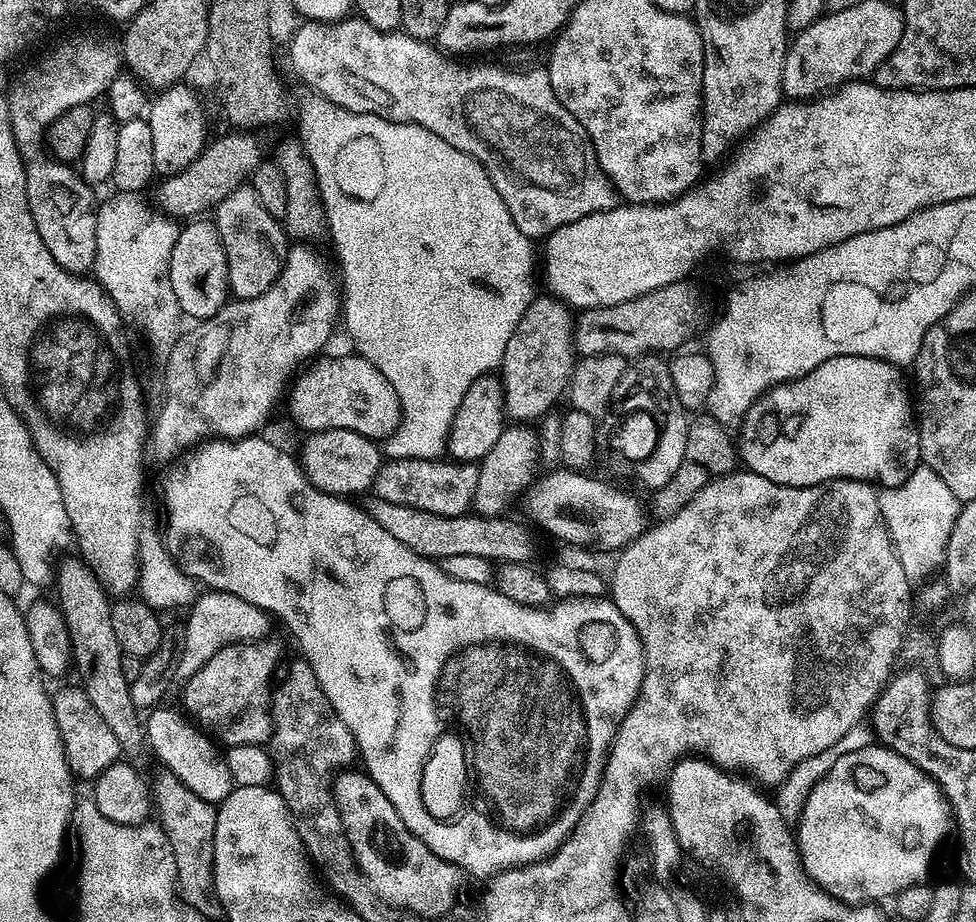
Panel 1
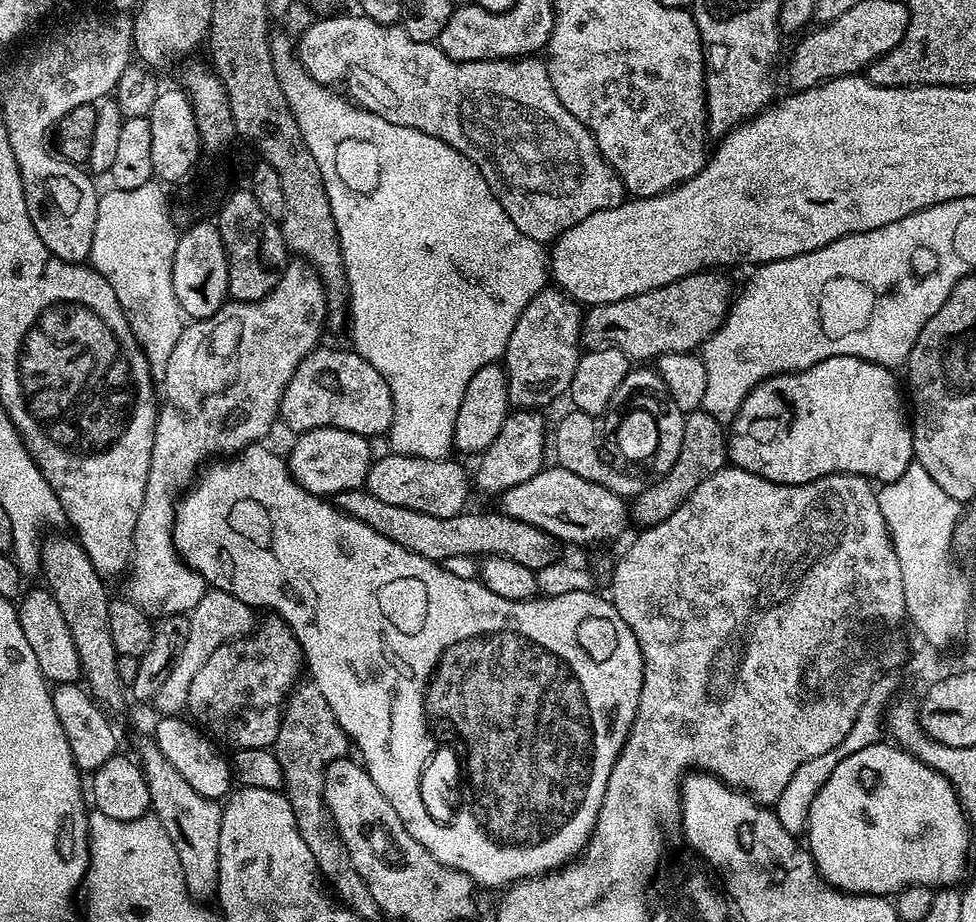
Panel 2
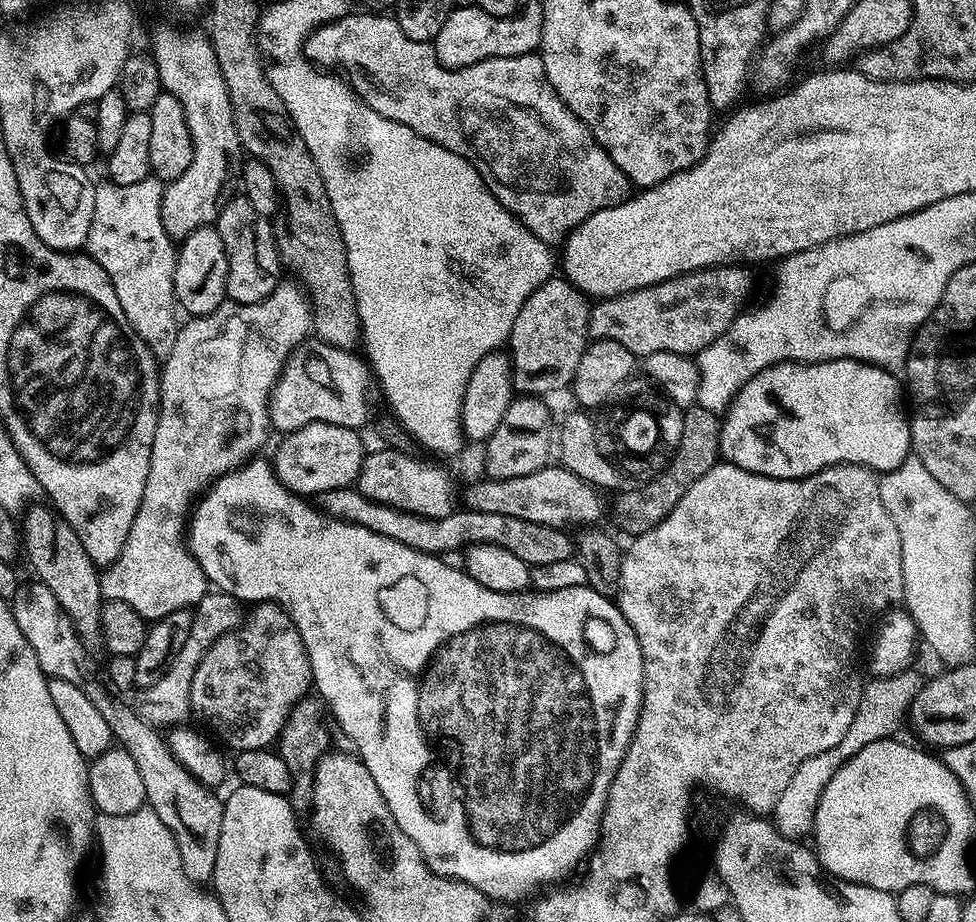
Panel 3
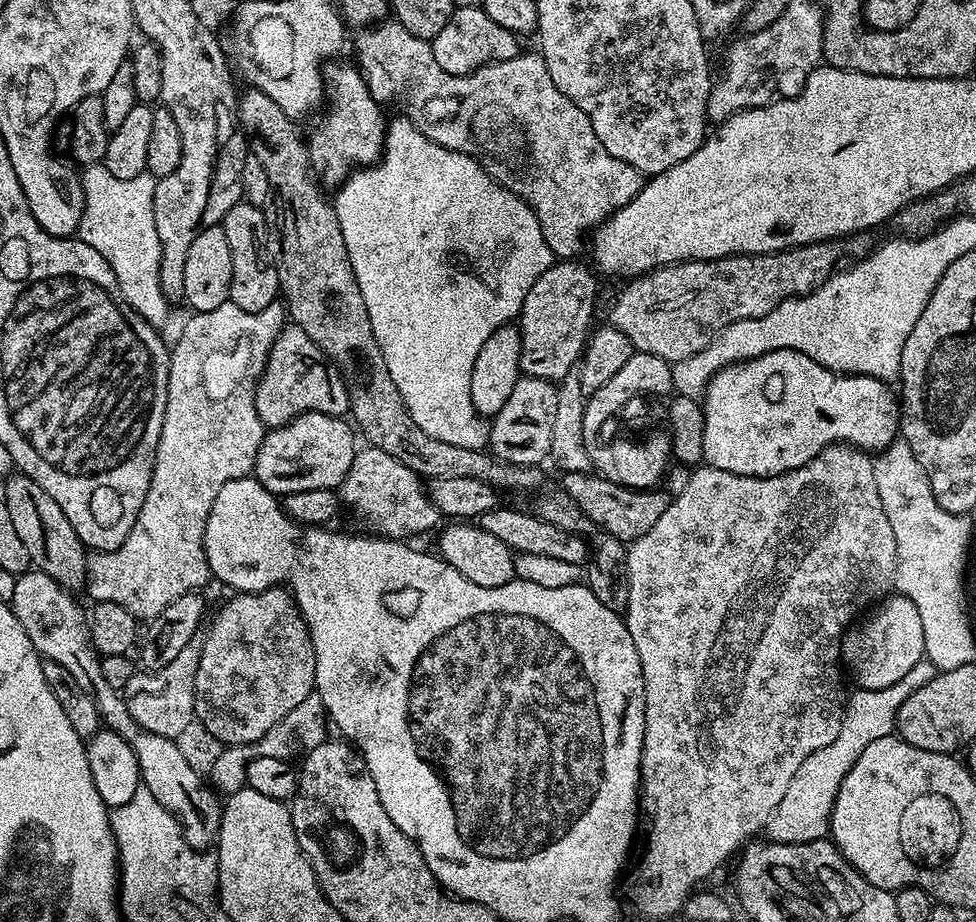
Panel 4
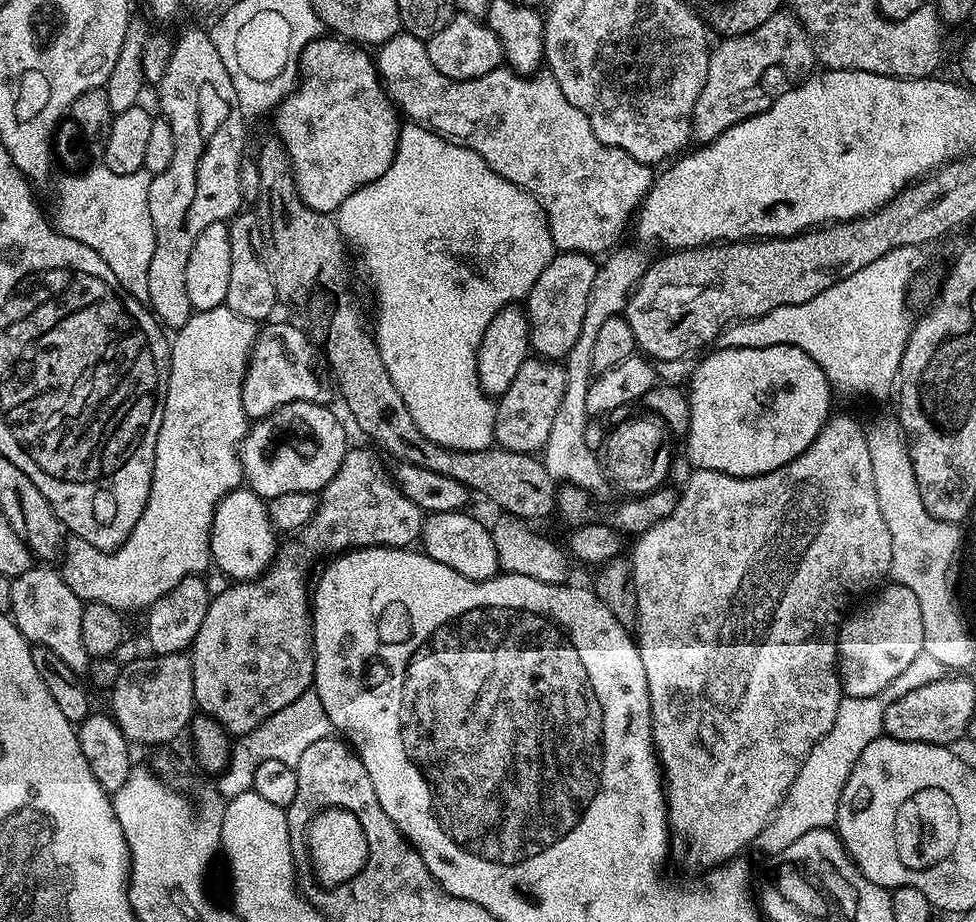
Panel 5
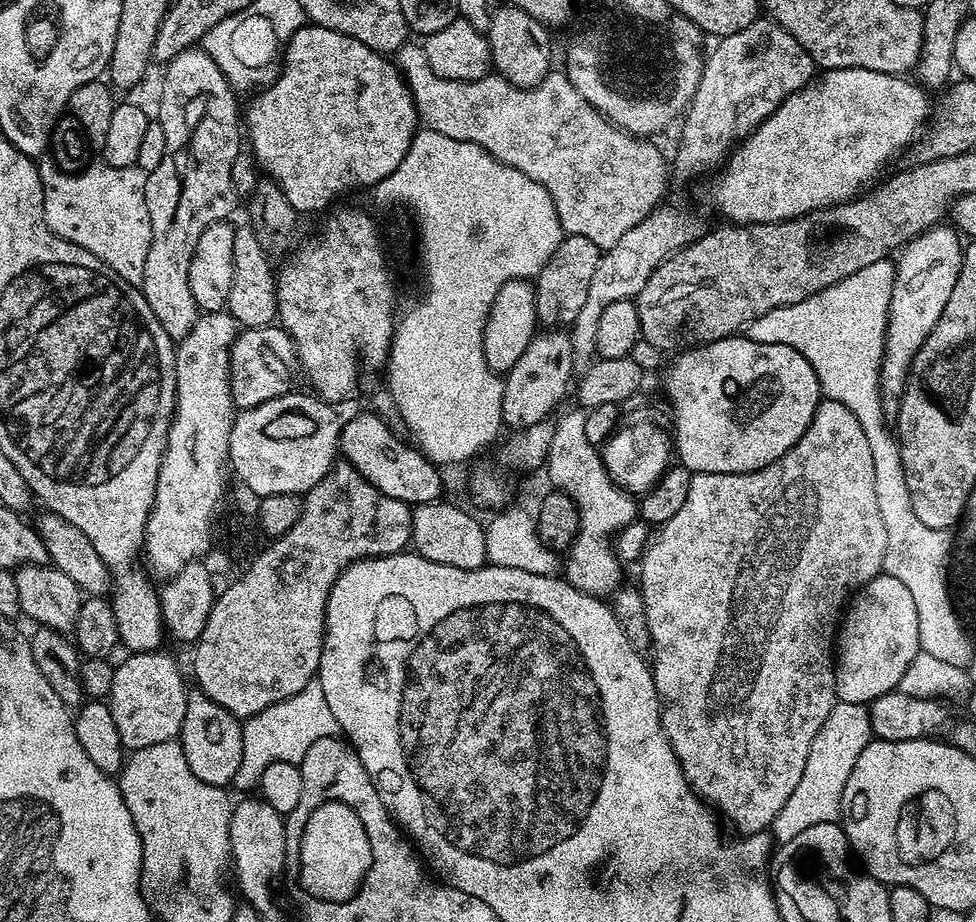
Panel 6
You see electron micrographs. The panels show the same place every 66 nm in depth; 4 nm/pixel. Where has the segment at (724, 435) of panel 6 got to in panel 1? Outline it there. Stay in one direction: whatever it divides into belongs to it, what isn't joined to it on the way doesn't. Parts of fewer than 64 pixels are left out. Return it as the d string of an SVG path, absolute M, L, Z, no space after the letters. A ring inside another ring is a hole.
M839 356L822 362L810 374L800 376L796 380L790 380L787 384L780 384L776 388L765 392L760 399L754 402L754 406L744 416L742 429L744 428L744 441L738 444L738 456L743 467L749 472L758 474L762 478L770 478L770 482L781 484L787 488L805 488L831 480L867 480L873 486L880 488L893 488L906 478L915 468L921 467L922 457L920 454L920 430L914 423L914 404L908 401L908 392L904 389L904 380L900 377L901 369L890 363L889 360L879 360L873 356Z

